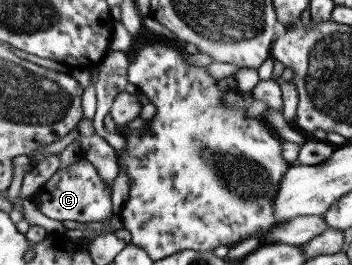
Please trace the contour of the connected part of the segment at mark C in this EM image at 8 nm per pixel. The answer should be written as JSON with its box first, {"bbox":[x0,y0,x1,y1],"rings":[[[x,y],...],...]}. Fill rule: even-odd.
{"bbox":[34,156,112,221],"rings":[[[83,156],[71,165],[57,169],[34,193],[34,203],[41,213],[56,221],[102,221],[112,217],[110,185],[104,183],[96,169]]]}

